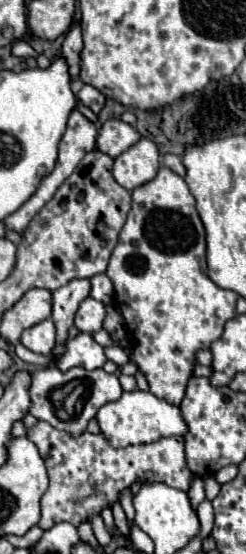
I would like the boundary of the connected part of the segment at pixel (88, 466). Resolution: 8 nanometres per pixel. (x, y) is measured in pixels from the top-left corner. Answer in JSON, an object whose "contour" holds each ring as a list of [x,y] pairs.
{"contour":[[[36,422],[36,426],[28,428],[28,440],[36,444],[50,478],[50,486],[40,500],[42,516],[38,526],[42,530],[50,530],[58,522],[70,522],[76,528],[82,522],[90,522],[94,516],[102,514],[104,508],[112,508],[120,500],[122,490],[130,488],[134,482],[162,482],[188,492],[196,478],[186,464],[184,438],[160,438],[142,446],[114,448],[102,432],[72,436],[56,430],[48,422]]]}

